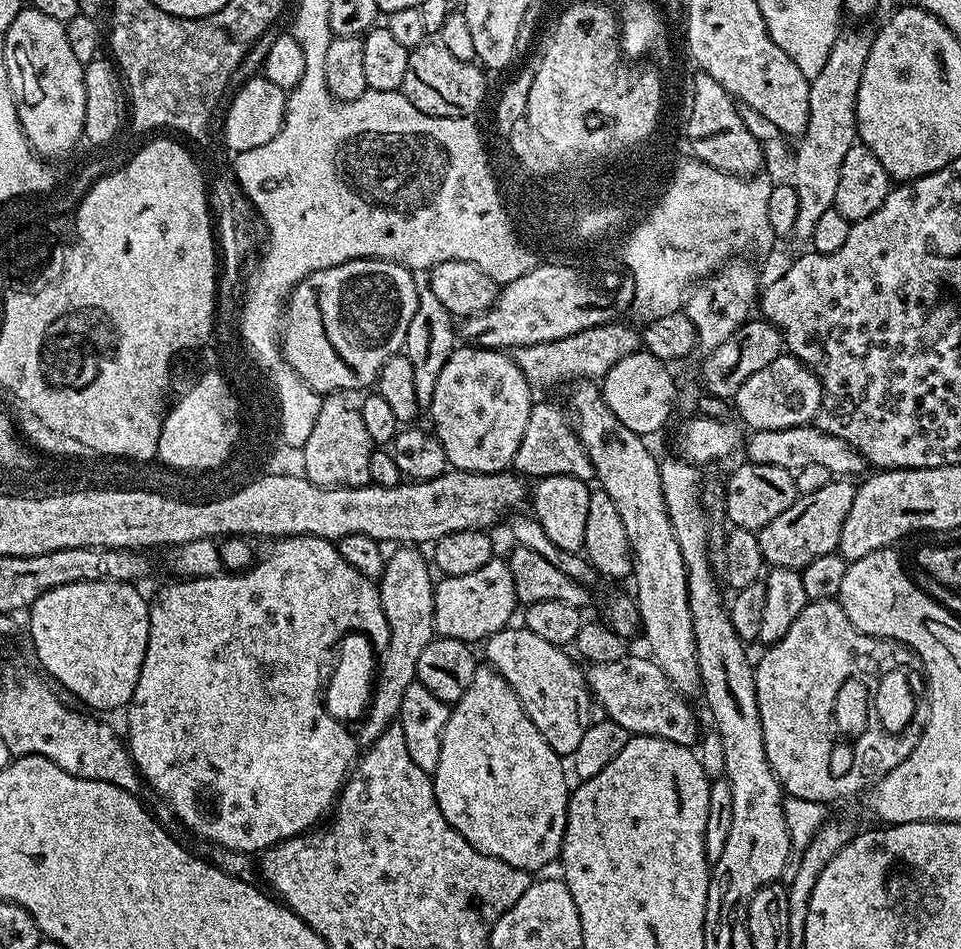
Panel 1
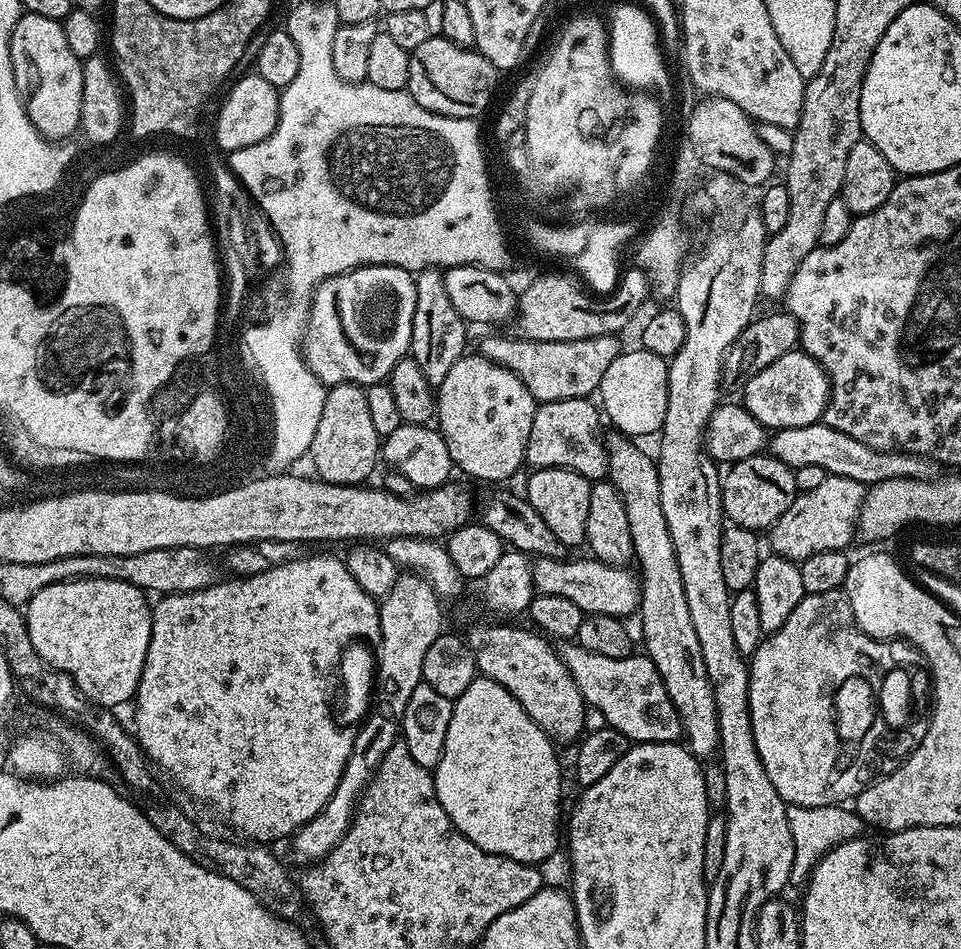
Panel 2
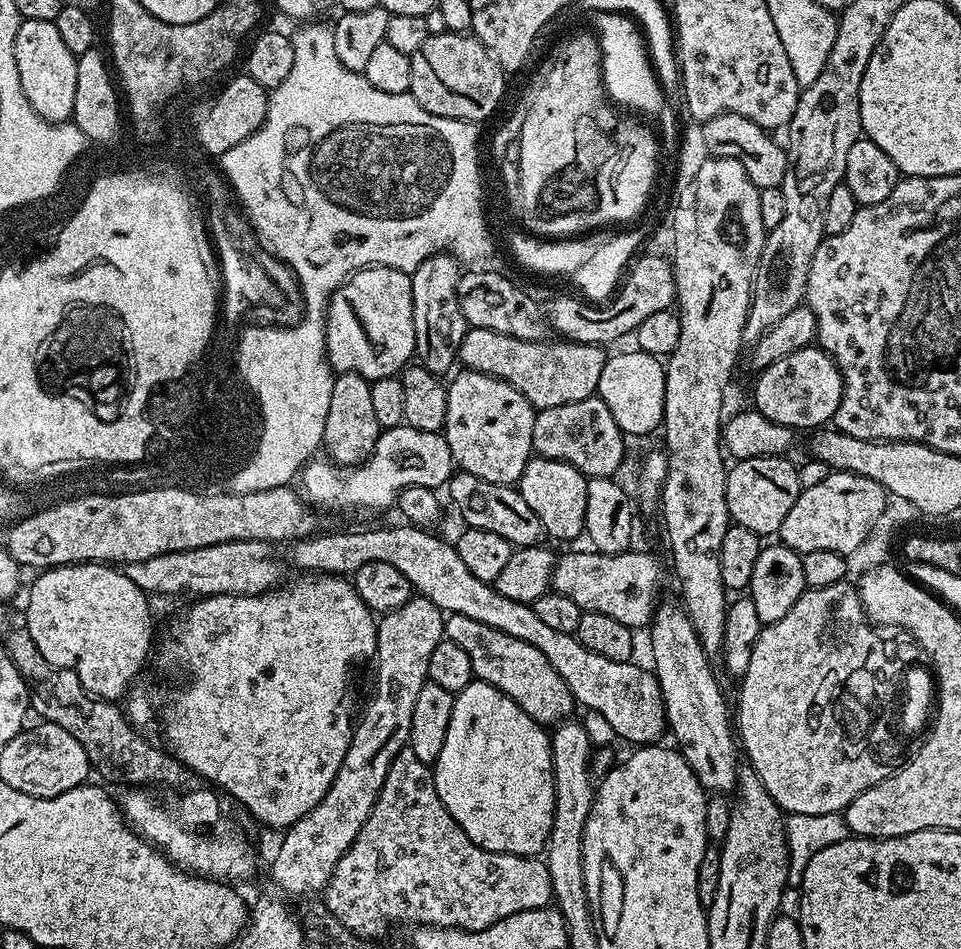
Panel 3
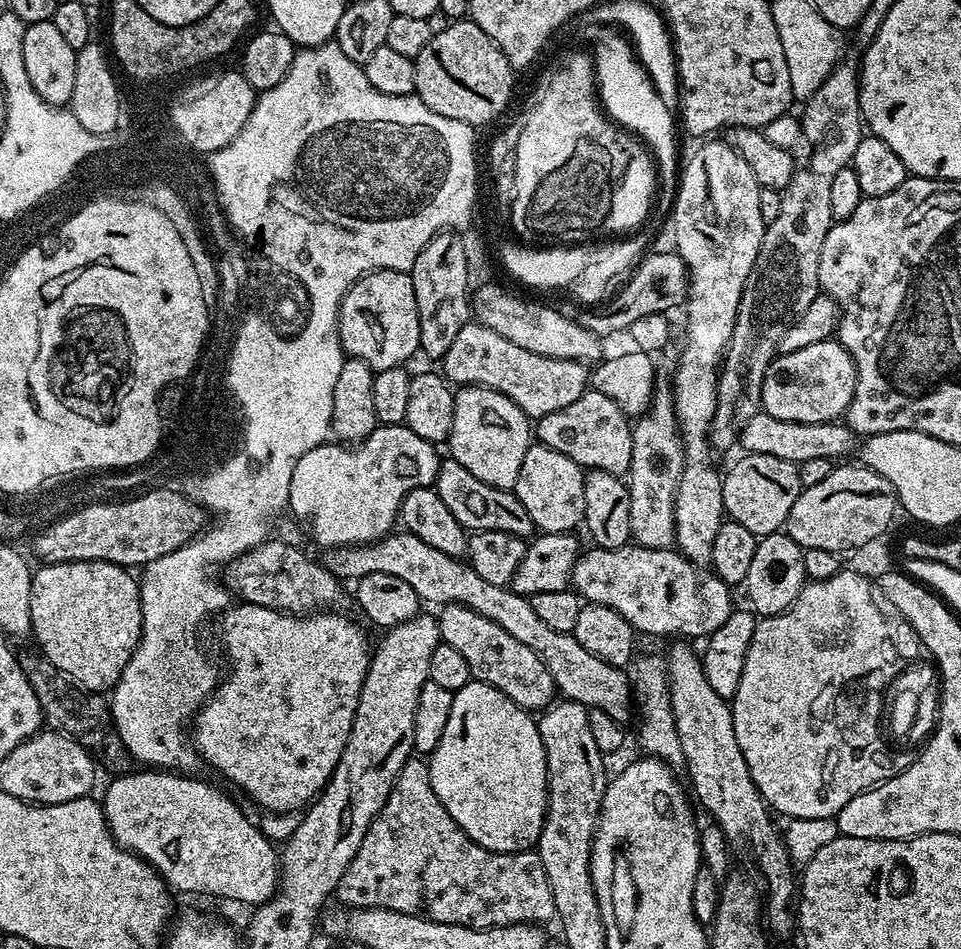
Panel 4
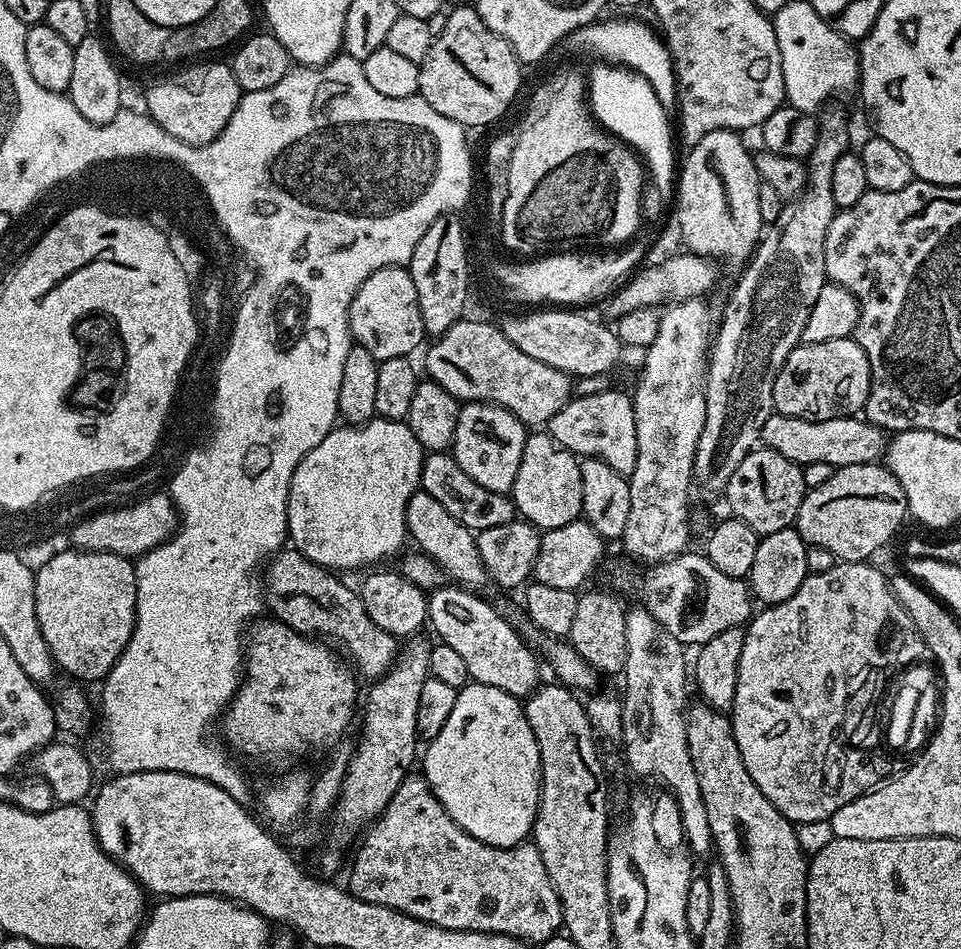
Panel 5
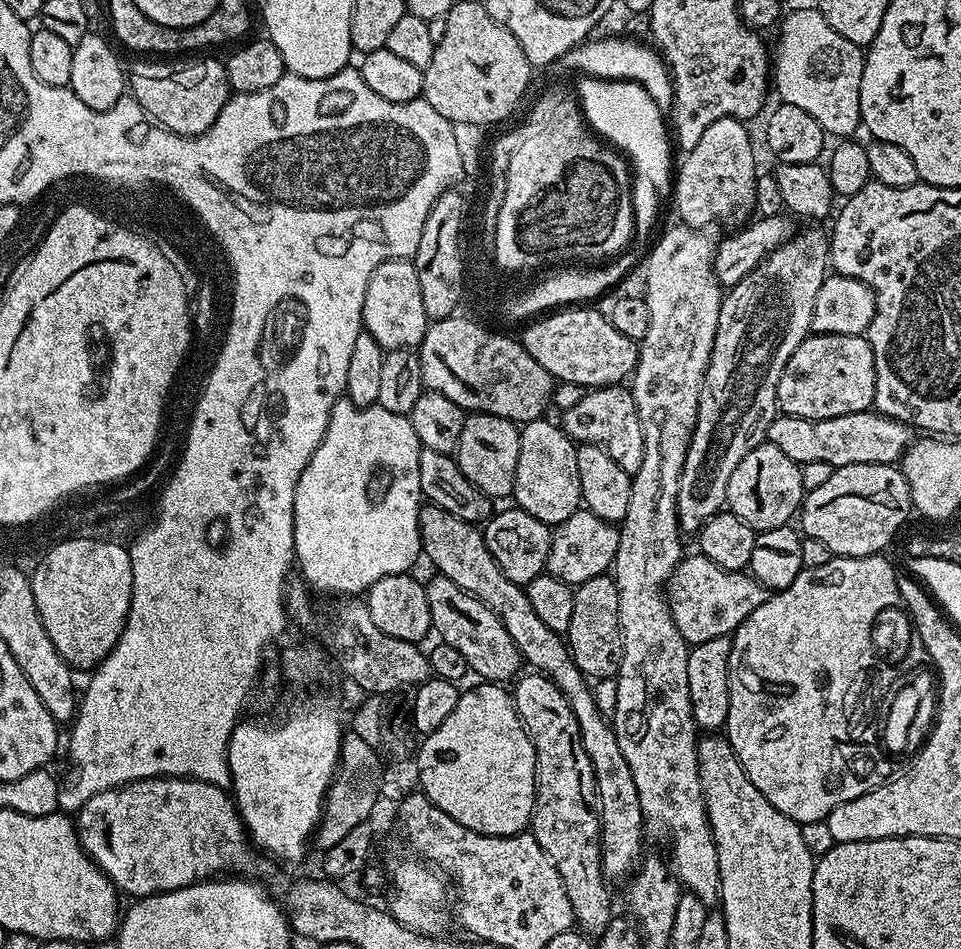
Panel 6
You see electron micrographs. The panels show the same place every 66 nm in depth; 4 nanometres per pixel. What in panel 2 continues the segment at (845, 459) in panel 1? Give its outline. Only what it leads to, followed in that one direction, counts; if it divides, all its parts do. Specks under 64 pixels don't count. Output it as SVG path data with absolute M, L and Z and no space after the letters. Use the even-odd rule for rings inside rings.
M823 422L775 429L771 433L767 451L778 462L793 470L802 466L822 466L822 470L826 470L830 476L854 478L854 482L865 486L887 480L932 480L938 472L937 465L925 456L874 450L866 446L866 442L858 442L858 438L850 438L850 434L842 434L842 430L834 430L834 426Z

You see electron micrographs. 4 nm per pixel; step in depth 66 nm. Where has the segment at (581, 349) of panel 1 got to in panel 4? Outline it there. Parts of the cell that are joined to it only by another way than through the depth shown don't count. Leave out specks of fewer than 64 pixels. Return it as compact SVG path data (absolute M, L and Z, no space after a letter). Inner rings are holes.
M479 322L466 323L462 326L462 330L458 330L454 343L450 345L450 350L446 350L444 355L442 372L453 385L480 384L484 388L506 394L510 402L519 406L529 418L554 414L554 410L562 410L562 406L570 406L570 402L578 402L578 398L582 398L582 394L589 391L590 388L590 368L585 361L533 354L523 346L517 346L514 342L502 338L502 334L494 334L494 330L490 330L485 324Z

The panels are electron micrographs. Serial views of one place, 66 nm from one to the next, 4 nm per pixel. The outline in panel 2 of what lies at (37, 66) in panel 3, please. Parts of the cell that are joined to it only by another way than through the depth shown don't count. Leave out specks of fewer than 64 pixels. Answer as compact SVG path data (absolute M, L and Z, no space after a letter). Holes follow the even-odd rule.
M24 12L12 31L10 58L30 122L45 140L68 140L80 126L84 66L66 43L63 23Z

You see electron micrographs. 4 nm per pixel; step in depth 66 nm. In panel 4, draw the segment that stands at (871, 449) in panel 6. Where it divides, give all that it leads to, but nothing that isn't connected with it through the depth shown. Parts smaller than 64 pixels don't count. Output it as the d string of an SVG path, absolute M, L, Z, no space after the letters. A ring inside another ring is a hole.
M761 410L746 422L740 431L739 447L748 454L770 454L774 458L791 460L799 466L810 458L826 458L832 460L836 456L844 456L855 449L858 444L856 433L851 432L844 422L831 424L807 424L806 422L786 422L782 418L774 418L770 413Z

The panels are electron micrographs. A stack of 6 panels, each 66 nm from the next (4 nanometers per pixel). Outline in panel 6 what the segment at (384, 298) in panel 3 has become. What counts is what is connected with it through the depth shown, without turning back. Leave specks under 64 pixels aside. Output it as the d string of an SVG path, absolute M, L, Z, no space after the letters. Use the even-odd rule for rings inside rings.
M411 259L387 260L370 274L366 298L362 306L363 331L373 336L378 346L415 349L422 342L430 323L426 306L422 306L422 286L418 283L418 270Z

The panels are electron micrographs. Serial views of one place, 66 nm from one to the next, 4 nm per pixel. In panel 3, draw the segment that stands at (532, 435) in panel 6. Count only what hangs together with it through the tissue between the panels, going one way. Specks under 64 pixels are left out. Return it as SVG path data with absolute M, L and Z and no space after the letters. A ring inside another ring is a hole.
M533 458L522 470L518 487L522 498L530 505L530 510L538 514L545 533L556 540L576 540L585 535L586 486L589 477L583 476L574 466L561 460L541 460Z

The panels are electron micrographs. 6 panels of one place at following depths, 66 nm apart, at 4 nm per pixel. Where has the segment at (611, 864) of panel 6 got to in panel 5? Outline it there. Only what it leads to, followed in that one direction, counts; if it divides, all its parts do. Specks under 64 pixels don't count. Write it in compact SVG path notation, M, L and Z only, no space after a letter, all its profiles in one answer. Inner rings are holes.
M418 490L406 502L406 526L408 536L417 544L415 546L426 556L429 556L437 564L451 581L469 590L484 590L480 588L489 587L490 581L486 566L482 566L482 558L478 554L476 545L476 532L467 528L446 506L441 506L430 494Z

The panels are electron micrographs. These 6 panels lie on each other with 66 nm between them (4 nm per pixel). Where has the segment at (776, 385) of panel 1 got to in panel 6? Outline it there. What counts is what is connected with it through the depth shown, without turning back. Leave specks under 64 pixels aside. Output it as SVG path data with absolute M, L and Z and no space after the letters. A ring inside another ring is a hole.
M810 334L790 354L790 362L786 362L782 378L778 378L776 403L783 415L825 420L869 411L875 393L874 350L870 350L867 335Z

